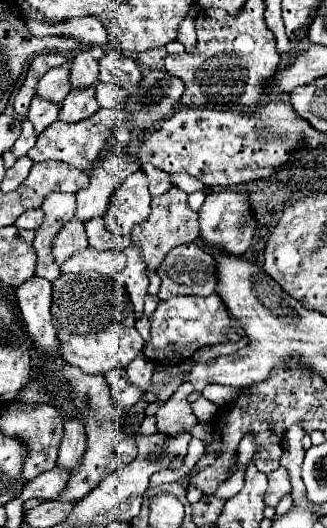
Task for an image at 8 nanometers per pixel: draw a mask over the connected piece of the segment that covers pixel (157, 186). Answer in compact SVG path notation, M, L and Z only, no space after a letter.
M142 164L142 170L144 170L144 174L148 176L148 184L150 184L150 194L152 194L152 196L162 196L162 194L166 194L166 192L172 188L170 176L168 176L166 172L158 170L156 166Z

